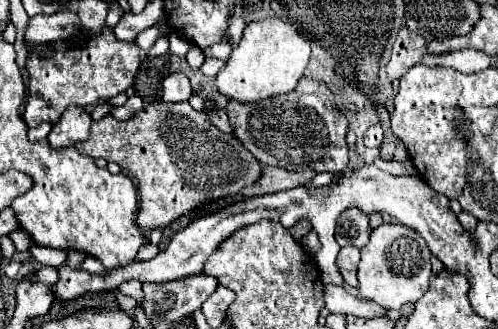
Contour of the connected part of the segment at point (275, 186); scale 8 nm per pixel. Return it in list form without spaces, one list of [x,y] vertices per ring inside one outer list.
[[[263,167],[263,177],[257,181],[257,185],[247,187],[243,191],[245,197],[253,195],[265,195],[265,193],[277,193],[277,191],[287,191],[297,185],[307,185],[317,173],[315,171],[285,171],[279,167]]]

